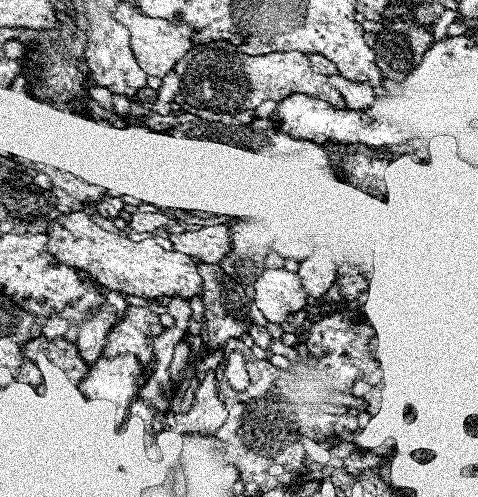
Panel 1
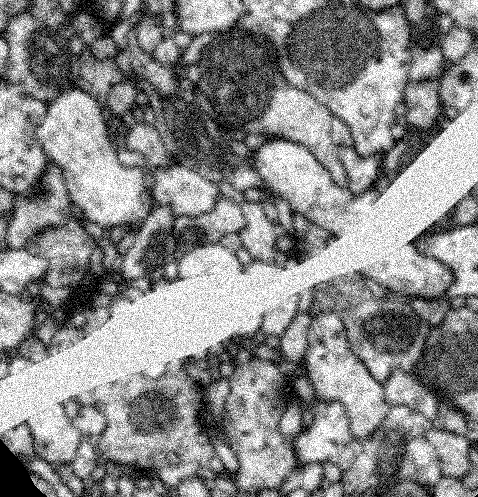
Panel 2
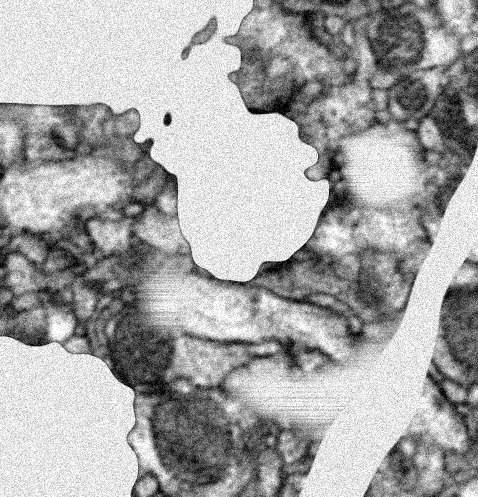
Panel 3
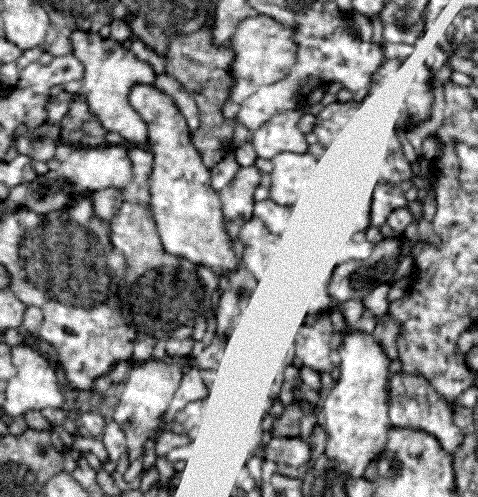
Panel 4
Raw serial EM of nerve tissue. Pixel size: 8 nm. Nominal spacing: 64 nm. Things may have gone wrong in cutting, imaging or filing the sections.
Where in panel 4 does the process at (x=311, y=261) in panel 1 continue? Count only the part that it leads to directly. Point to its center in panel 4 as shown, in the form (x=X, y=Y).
(x=277, y=136)

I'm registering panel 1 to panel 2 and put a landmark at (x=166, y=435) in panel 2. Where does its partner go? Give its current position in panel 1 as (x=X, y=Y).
(x=297, y=433)

